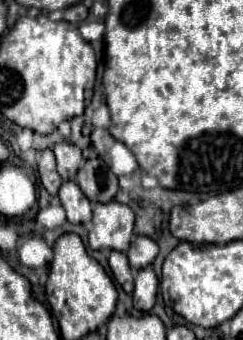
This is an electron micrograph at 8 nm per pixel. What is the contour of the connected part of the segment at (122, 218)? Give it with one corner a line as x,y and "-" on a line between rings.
117,201
93,207
93,229
89,231
89,247
93,251
111,249
127,251
133,239
135,213

